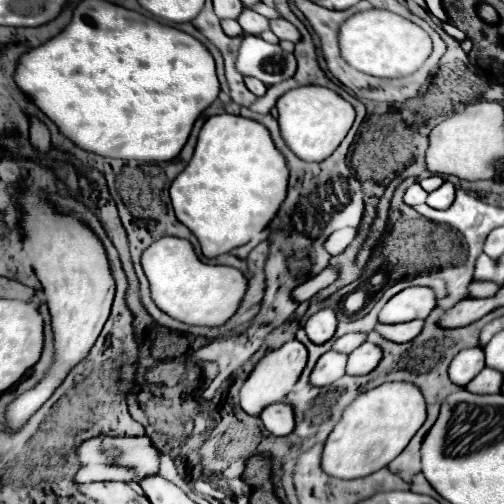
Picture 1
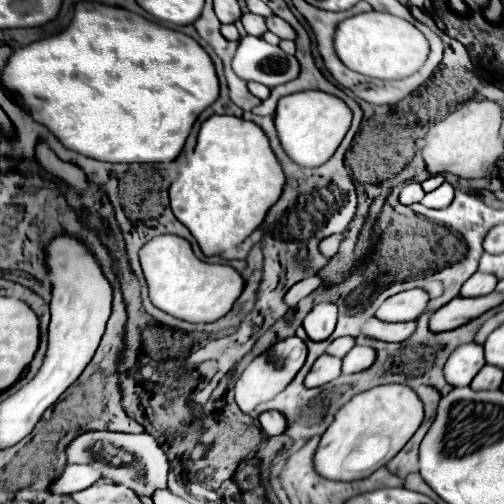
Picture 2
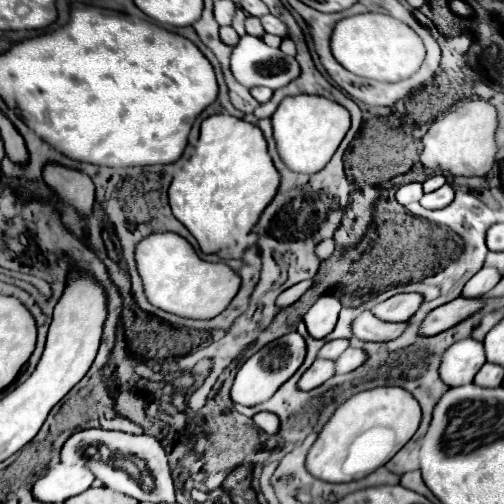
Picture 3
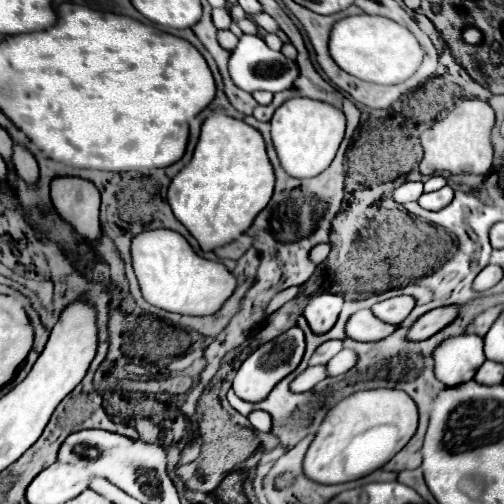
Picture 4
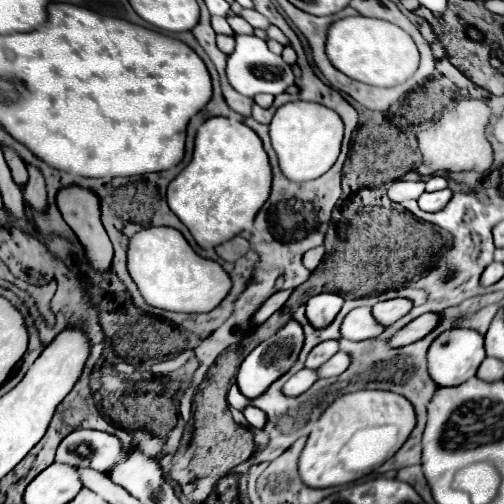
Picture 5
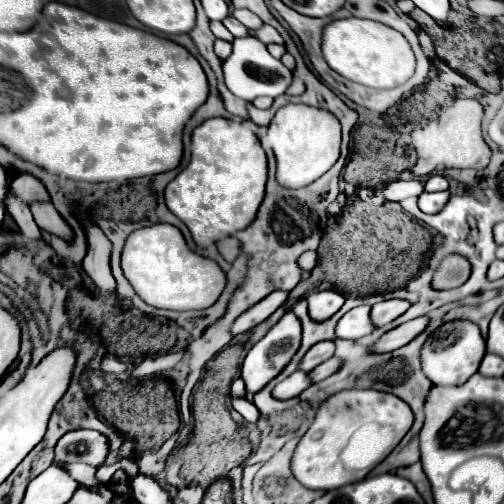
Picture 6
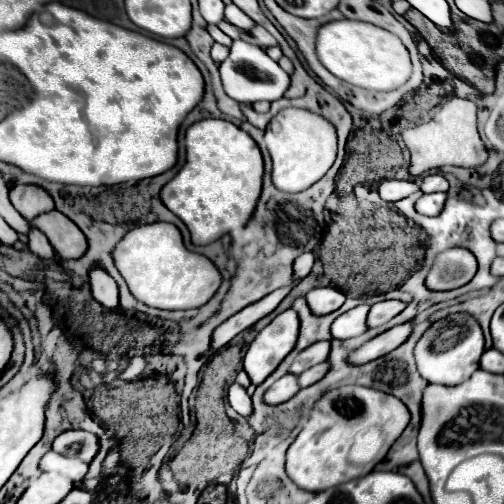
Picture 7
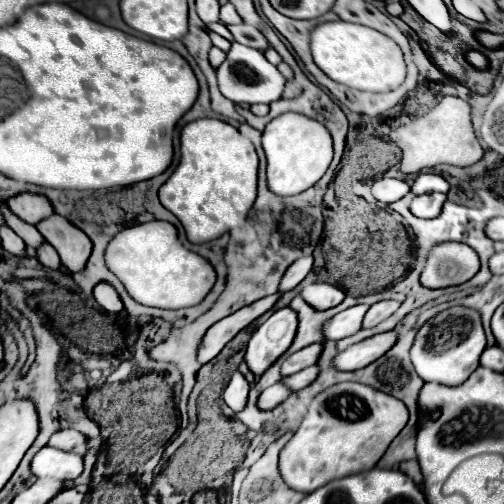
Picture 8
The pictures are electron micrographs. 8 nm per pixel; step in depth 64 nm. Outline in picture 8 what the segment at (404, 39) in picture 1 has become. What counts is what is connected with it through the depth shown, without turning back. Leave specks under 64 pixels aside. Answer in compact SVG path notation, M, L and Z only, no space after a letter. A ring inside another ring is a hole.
M324 22L310 32L310 52L316 66L334 82L364 92L390 92L404 82L402 50L388 36L350 22Z

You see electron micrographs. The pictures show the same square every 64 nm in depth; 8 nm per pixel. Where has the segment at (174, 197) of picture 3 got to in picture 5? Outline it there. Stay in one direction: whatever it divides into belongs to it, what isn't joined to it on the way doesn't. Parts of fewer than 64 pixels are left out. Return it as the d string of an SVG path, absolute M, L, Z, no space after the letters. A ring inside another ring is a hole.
M208 118L196 132L196 146L192 154L192 162L170 182L166 198L170 210L182 220L182 224L190 230L192 238L202 248L214 248L234 236L238 236L242 230L250 228L256 212L262 208L262 204L268 200L270 194L270 182L272 182L272 170L268 156L262 148L262 140L258 134L244 126L242 122L232 122L230 118Z

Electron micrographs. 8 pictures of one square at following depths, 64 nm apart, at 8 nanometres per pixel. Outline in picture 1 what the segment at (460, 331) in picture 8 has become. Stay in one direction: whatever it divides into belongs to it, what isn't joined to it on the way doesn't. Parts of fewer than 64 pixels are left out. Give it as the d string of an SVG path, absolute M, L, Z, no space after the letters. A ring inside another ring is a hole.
M480 346L464 348L452 358L448 376L456 386L466 386L484 366L484 352Z

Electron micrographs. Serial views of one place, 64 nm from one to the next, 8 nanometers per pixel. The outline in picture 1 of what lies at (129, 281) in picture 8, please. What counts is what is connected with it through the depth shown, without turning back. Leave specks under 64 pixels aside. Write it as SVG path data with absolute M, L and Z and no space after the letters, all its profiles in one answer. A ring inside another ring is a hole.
M164 236L142 254L142 268L150 282L154 304L168 316L192 326L220 326L234 312L246 292L246 278L232 266L212 266L198 260L192 244L182 238Z

